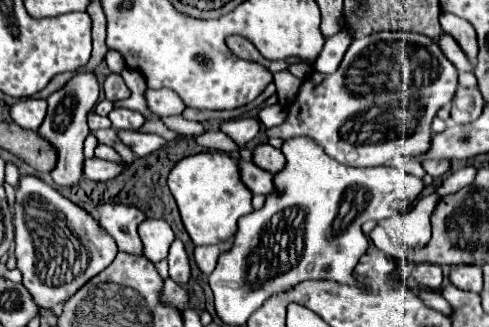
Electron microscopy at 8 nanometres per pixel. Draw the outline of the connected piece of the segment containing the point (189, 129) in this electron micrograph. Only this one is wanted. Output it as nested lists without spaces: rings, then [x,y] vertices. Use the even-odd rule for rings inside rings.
[[[162,116],[160,120],[162,120],[170,130],[174,130],[174,132],[178,132],[178,134],[182,134],[182,136],[204,134],[202,124],[190,122],[190,120],[186,120],[186,118],[182,118],[182,116]]]

